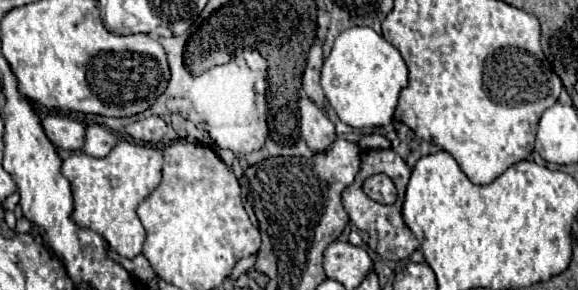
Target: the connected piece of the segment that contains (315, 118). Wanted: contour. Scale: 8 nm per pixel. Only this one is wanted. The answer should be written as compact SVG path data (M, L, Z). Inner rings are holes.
M307 96L299 98L299 114L301 136L305 138L309 148L313 148L315 152L327 150L335 140L335 124Z

